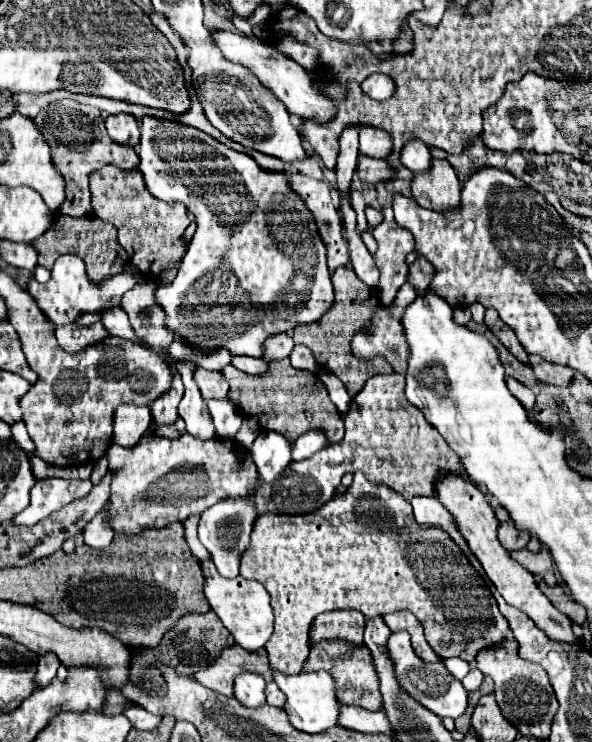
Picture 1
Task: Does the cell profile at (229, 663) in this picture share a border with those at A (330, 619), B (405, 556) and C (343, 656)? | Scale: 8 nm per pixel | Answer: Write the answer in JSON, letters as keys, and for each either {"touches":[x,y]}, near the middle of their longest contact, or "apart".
{"A":"apart","B":{"touches":[267,658]},"C":"apart"}

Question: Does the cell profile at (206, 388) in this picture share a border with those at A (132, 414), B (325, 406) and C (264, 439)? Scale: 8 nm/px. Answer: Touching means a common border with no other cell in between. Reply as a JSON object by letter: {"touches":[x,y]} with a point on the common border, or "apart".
{"A":"apart","B":{"touches":[226,381]},"C":"apart"}

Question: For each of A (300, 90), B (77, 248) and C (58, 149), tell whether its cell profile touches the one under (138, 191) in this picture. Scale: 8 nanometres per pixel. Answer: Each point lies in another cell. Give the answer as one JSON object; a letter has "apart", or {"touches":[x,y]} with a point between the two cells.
{"A":"apart","B":{"touches":[117,232]},"C":{"touches":[97,171]}}

